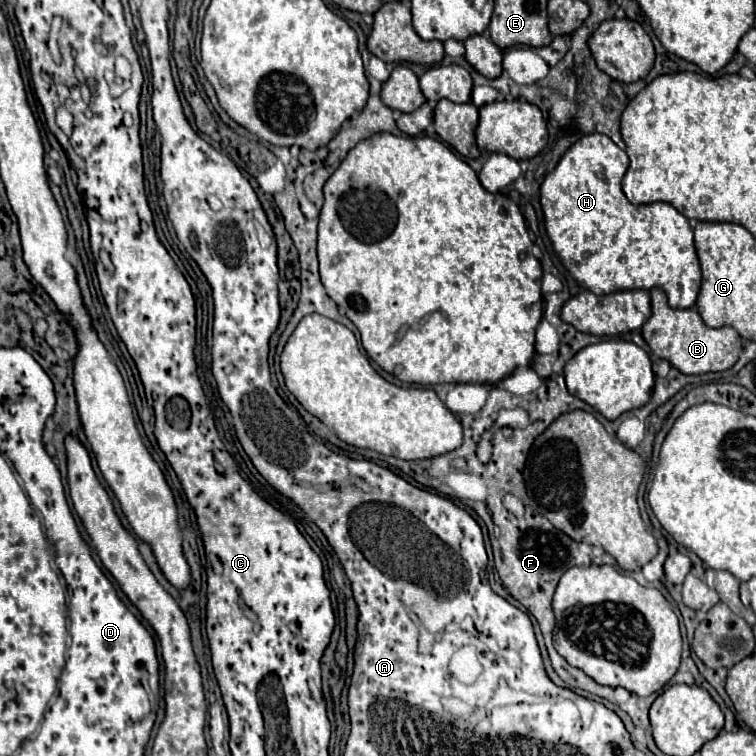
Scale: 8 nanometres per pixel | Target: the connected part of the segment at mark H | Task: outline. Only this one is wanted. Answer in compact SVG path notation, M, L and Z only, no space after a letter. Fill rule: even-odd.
M589 134L575 142L561 158L557 168L547 174L541 184L541 206L545 214L545 228L569 274L593 294L611 294L619 290L651 290L663 288L671 308L693 308L701 288L701 266L693 244L693 230L689 220L667 202L631 204L623 190L621 180L629 168L627 154L603 134Z

